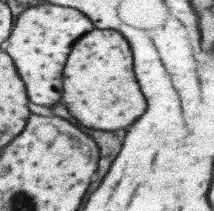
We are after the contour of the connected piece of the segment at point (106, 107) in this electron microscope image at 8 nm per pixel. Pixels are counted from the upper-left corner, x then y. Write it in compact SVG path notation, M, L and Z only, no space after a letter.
M94 28L70 51L62 71L62 103L80 125L100 131L116 131L132 125L144 113L146 99L138 87L130 49L119 31Z

